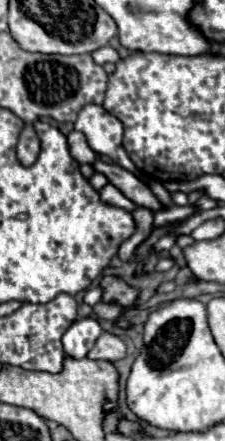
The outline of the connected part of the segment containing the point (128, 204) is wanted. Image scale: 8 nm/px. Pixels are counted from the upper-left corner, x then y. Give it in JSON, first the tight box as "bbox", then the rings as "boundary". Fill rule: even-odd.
{"bbox":[99,184,137,212],"boundary":[[[107,184],[101,192],[99,192],[99,196],[101,196],[101,200],[105,202],[105,204],[109,204],[109,206],[117,206],[117,208],[123,208],[123,210],[127,210],[127,212],[133,212],[137,206],[131,202],[131,200],[127,200],[115,186],[111,186],[111,184]]]}

